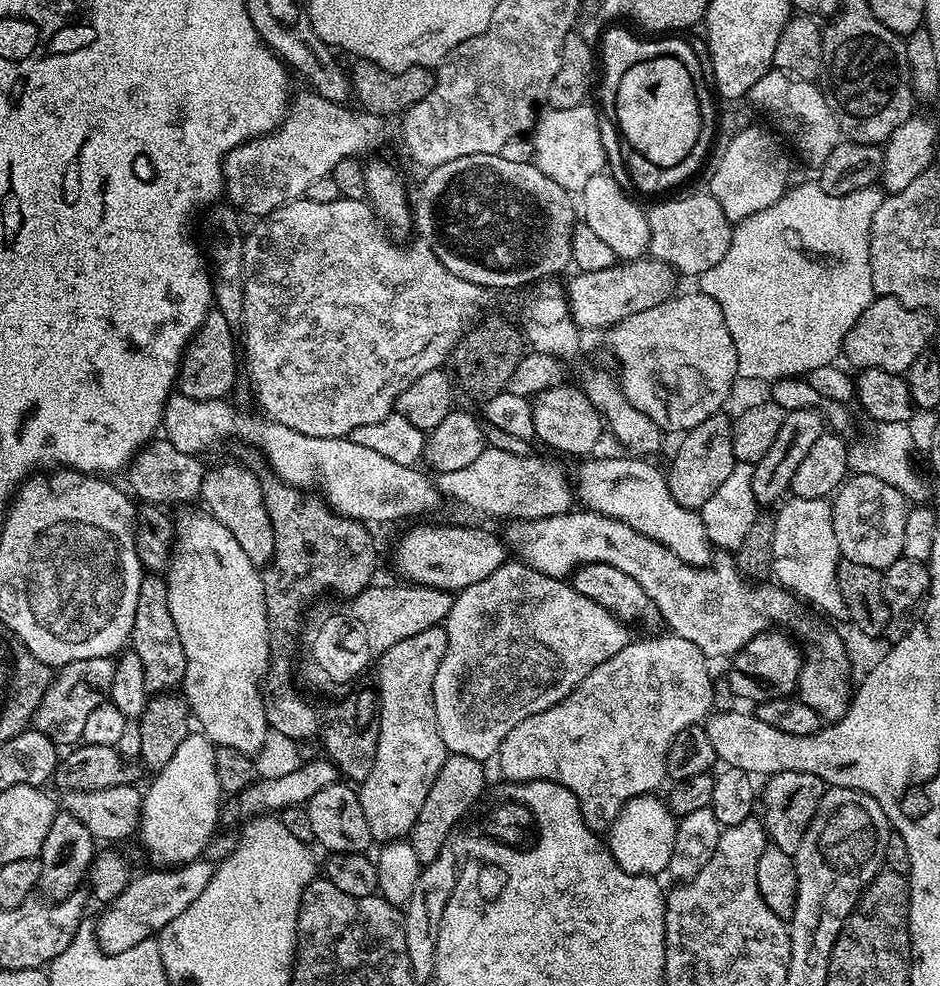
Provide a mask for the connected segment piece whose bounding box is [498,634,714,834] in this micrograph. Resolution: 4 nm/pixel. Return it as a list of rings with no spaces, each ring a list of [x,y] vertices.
[[[660,634],[649,635],[652,636],[649,640],[633,639],[625,648],[618,650],[618,654],[614,654],[614,658],[602,662],[602,666],[595,668],[565,700],[559,700],[554,706],[550,706],[538,714],[530,714],[530,718],[518,722],[518,726],[514,726],[514,730],[510,730],[510,734],[506,734],[506,738],[502,738],[498,753],[500,772],[508,779],[508,782],[549,780],[566,786],[566,790],[570,790],[574,794],[574,798],[580,800],[580,809],[584,815],[586,826],[590,826],[590,830],[597,834],[607,833],[608,827],[618,818],[618,814],[624,809],[626,802],[630,802],[630,798],[655,793],[656,787],[666,780],[666,754],[670,750],[670,742],[674,742],[674,738],[682,730],[686,730],[686,726],[700,724],[714,708],[712,703],[714,676],[708,673],[709,657],[704,656],[702,650],[698,650],[698,646],[694,646],[694,642],[686,642],[686,638],[671,634],[656,635]]]

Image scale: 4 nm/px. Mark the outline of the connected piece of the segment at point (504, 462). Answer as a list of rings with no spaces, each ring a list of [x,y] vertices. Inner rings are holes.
[[[485,447],[470,466],[439,473],[438,487],[447,499],[449,496],[484,516],[508,516],[511,521],[561,516],[574,504],[569,477],[568,480],[564,477],[563,470],[554,461],[543,460],[536,454],[519,456],[490,447]]]

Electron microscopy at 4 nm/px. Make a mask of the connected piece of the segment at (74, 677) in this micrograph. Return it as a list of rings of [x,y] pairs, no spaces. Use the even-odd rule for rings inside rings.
[[[111,656],[75,660],[63,665],[55,673],[52,685],[46,690],[38,710],[33,714],[31,727],[46,734],[46,738],[50,738],[58,746],[79,745],[82,741],[82,729],[86,727],[86,717],[98,705],[105,703],[112,691],[115,669],[116,660]]]

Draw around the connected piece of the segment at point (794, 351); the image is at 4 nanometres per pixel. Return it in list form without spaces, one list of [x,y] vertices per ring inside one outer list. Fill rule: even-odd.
[[[819,183],[789,187],[774,206],[750,214],[733,227],[730,248],[722,262],[698,277],[699,291],[714,298],[722,310],[726,329],[737,351],[737,370],[746,378],[769,382],[783,376],[800,376],[830,362],[828,348],[843,349],[844,339],[862,310],[872,305],[870,230],[874,210],[885,193],[871,186],[849,196],[824,193]]]

